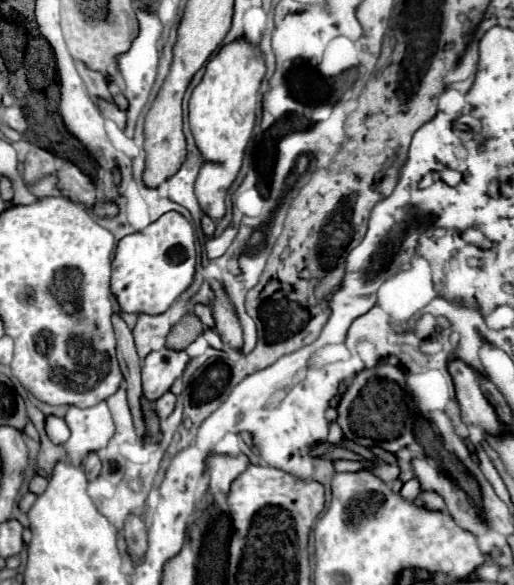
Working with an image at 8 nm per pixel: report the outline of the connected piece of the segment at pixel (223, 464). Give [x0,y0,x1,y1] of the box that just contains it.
[205,455,249,497]

